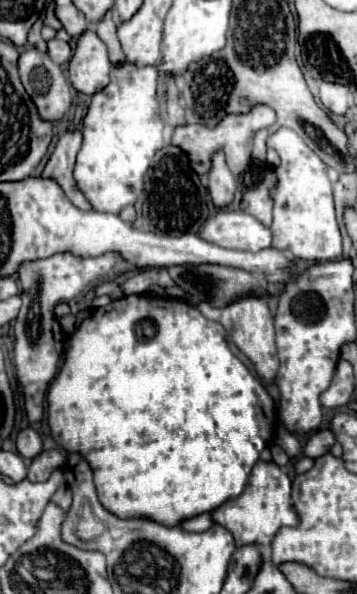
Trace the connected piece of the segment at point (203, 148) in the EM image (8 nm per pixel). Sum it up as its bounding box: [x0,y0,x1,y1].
[171,105,275,175]

